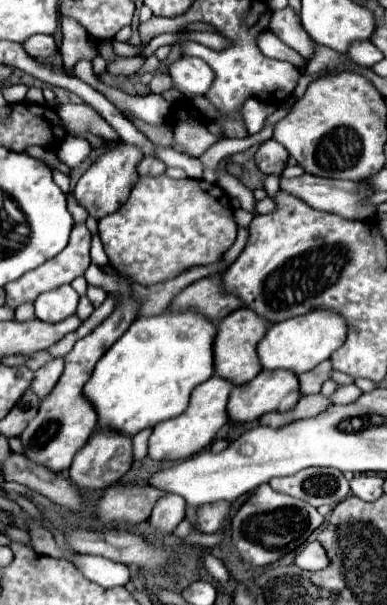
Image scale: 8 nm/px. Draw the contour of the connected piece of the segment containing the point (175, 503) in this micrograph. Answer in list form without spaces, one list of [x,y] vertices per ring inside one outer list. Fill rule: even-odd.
[[[165,494],[157,500],[151,512],[151,526],[161,534],[171,534],[173,528],[185,518],[185,500],[177,494]]]

